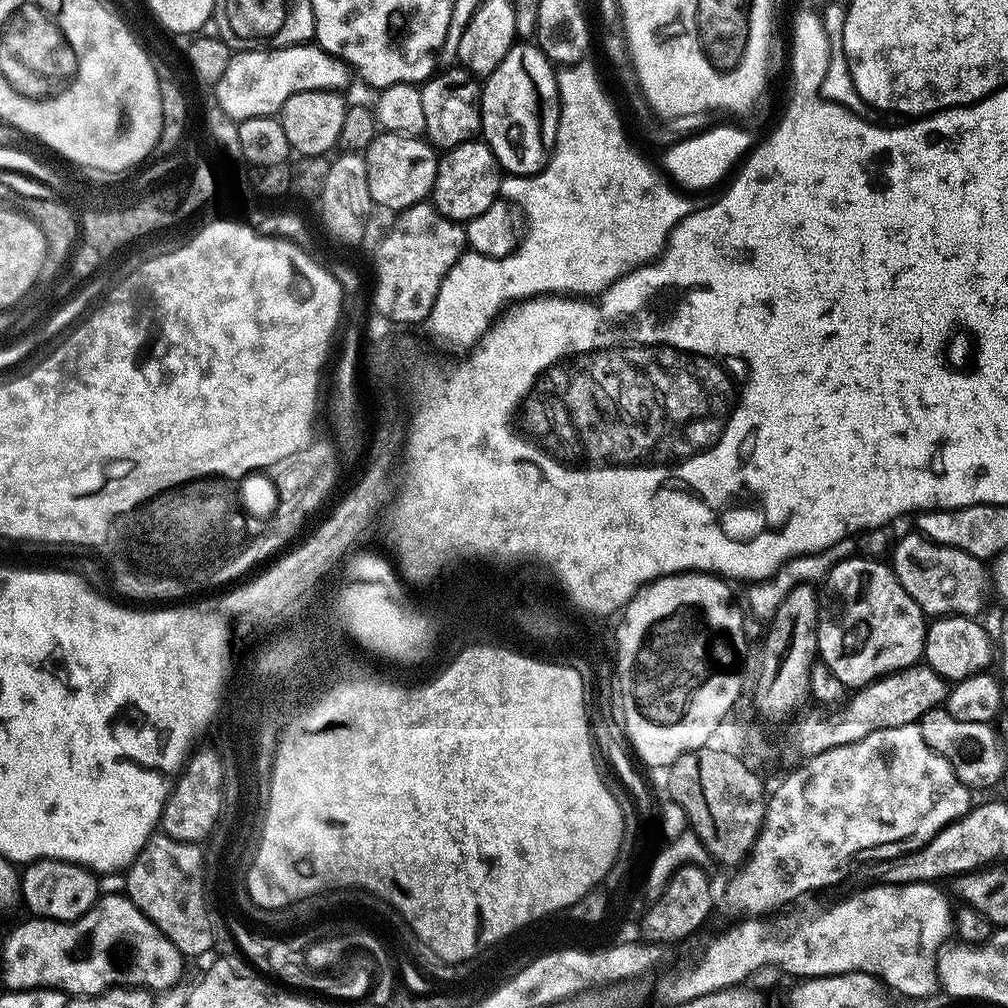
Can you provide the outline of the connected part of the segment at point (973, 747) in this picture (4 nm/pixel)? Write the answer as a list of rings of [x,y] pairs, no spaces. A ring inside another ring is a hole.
[[[944,706],[922,714],[922,718],[918,723],[922,730],[922,739],[925,740],[926,746],[930,746],[930,750],[942,754],[942,758],[946,758],[946,762],[950,762],[950,766],[956,772],[957,778],[960,779],[969,790],[992,788],[1003,778],[1004,748],[1000,745],[1000,740],[996,737],[995,727],[993,727],[992,724],[983,724],[982,722],[958,722],[958,718],[954,718],[954,714],[950,714],[947,707]]]

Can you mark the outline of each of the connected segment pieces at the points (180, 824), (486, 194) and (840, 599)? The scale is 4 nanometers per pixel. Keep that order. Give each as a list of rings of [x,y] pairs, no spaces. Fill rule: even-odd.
[[[203,750],[197,751],[175,777],[168,798],[164,802],[159,827],[163,835],[180,840],[183,844],[200,844],[208,835],[217,831],[212,820],[215,820],[219,802],[220,765],[215,759],[208,758]]]
[[[483,139],[467,140],[447,149],[439,157],[430,202],[448,220],[467,222],[478,218],[482,210],[490,210],[492,203],[500,196],[501,179],[500,163]]]
[[[857,554],[838,562],[838,566],[834,566],[822,582],[818,595],[820,620],[816,631],[816,650],[819,659],[830,666],[830,670],[834,670],[838,682],[842,682],[845,689],[865,688],[867,684],[873,684],[892,672],[909,668],[923,657],[925,614],[918,602],[914,602],[914,598],[902,590],[902,582],[898,582],[891,567],[883,559],[869,560],[867,556]]]

